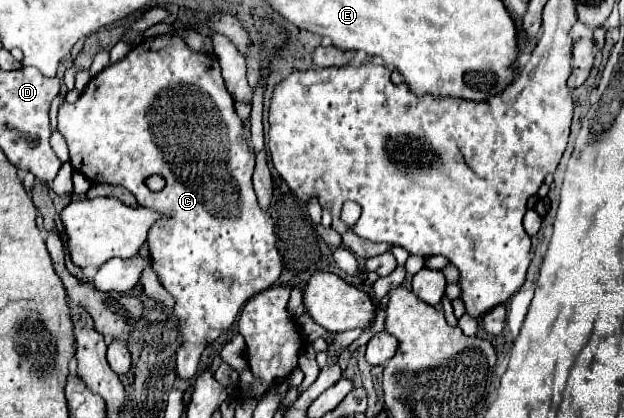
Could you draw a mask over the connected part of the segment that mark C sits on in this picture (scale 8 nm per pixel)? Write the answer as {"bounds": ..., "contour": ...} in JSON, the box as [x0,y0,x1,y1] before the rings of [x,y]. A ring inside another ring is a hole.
{"bounds":[58,35,282,379],"contour":[[[160,35],[160,37],[150,37],[144,39],[142,43],[138,43],[122,61],[108,65],[104,71],[100,71],[96,77],[90,79],[90,83],[86,85],[84,93],[80,95],[80,99],[76,103],[64,103],[60,105],[58,111],[58,131],[64,135],[68,147],[70,147],[70,163],[76,171],[80,171],[84,177],[88,177],[90,181],[96,183],[110,183],[110,185],[122,185],[126,187],[140,205],[148,207],[148,209],[156,209],[158,213],[166,215],[162,221],[158,221],[148,235],[148,251],[150,251],[150,259],[152,259],[152,269],[158,275],[160,283],[164,285],[164,289],[174,295],[176,299],[176,307],[174,307],[174,317],[178,319],[178,331],[180,331],[180,349],[176,351],[176,359],[178,359],[178,375],[180,379],[190,379],[196,375],[198,371],[198,361],[200,355],[204,351],[204,347],[208,347],[210,343],[214,343],[224,331],[230,329],[230,325],[234,323],[234,319],[238,317],[238,311],[242,309],[242,305],[252,299],[252,295],[262,293],[264,289],[270,289],[274,285],[274,281],[280,277],[282,271],[282,259],[278,255],[276,249],[276,235],[274,235],[274,223],[270,219],[268,213],[264,213],[258,207],[256,201],[256,193],[252,189],[252,171],[254,171],[254,153],[248,147],[246,141],[246,127],[244,121],[236,115],[234,109],[234,99],[228,93],[224,79],[220,75],[220,65],[218,59],[212,53],[202,53],[202,51],[194,51],[186,45],[186,41],[178,35]],[[150,175],[162,175],[166,179],[166,187],[160,193],[152,193],[146,187],[146,177]]]}

